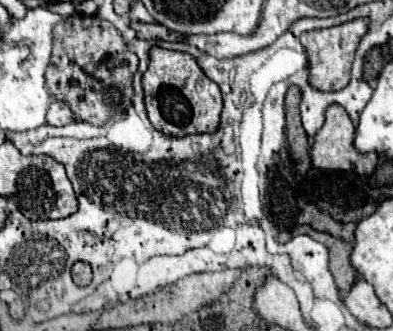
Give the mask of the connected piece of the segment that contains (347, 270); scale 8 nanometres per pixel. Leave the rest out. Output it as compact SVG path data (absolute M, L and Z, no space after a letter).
M300 225L292 231L292 235L298 235L298 233L306 233L310 235L312 239L324 243L328 249L330 249L330 271L336 279L336 285L342 293L348 293L350 287L354 285L356 281L356 271L350 263L350 253L352 253L352 243L348 241L342 241L338 237L332 237L330 233L320 233L320 231L314 231L310 225Z

